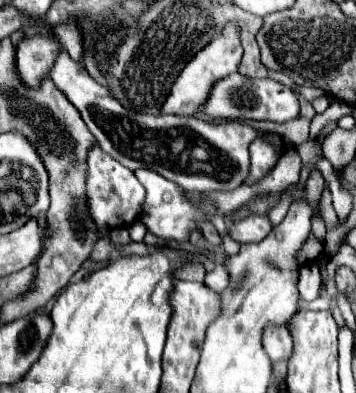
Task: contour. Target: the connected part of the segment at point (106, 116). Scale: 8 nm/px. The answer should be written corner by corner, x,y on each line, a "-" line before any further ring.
66,48
58,52
48,78
78,108
100,148
130,170
150,168
168,180
178,182
188,192
234,190
248,176
248,146
258,130
240,120
204,122
194,116
152,116
126,110
108,94
108,90
104,90
104,86
90,78
82,62
70,58

